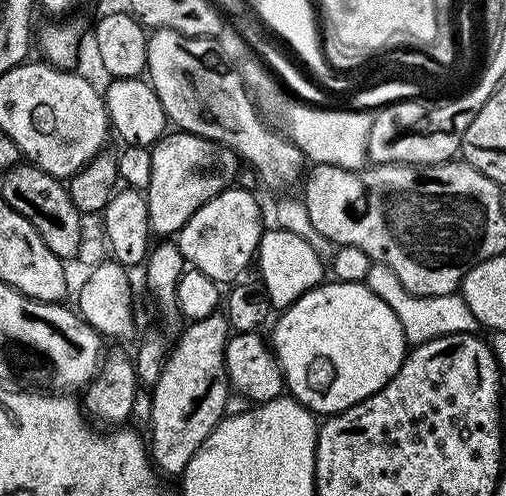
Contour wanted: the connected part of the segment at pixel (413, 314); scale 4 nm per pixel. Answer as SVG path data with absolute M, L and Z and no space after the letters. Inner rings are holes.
M375 263L372 264L369 275L365 284L371 289L373 295L381 299L393 311L401 321L404 328L405 339L412 346L425 343L429 339L437 339L441 335L453 335L454 333L474 333L480 332L481 326L477 318L474 317L473 311L466 305L466 301L458 292L449 295L433 295L432 297L418 297L417 294L411 293L389 271L389 267Z

